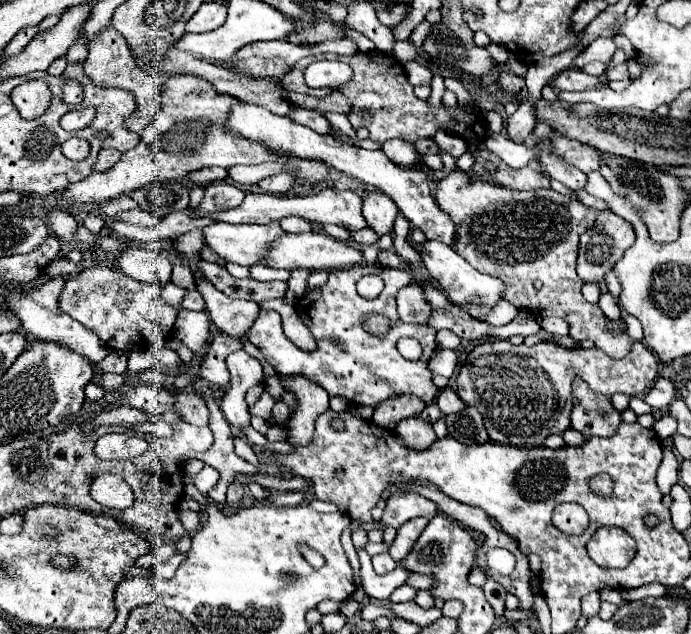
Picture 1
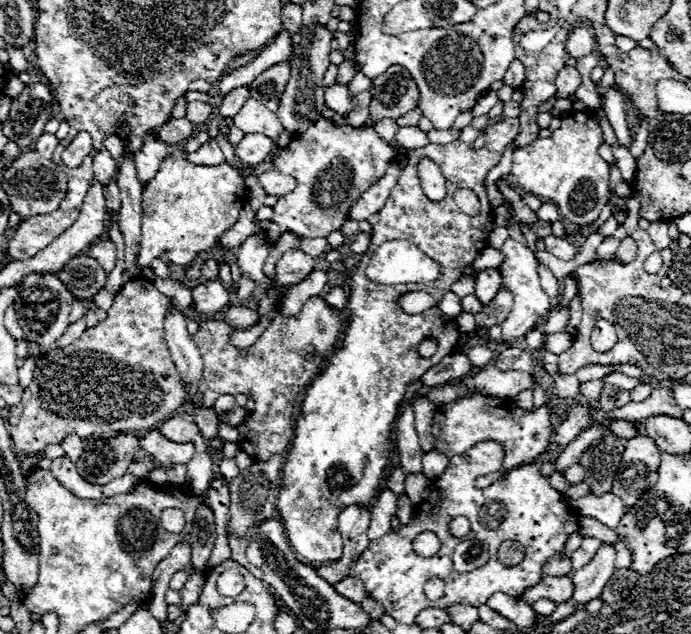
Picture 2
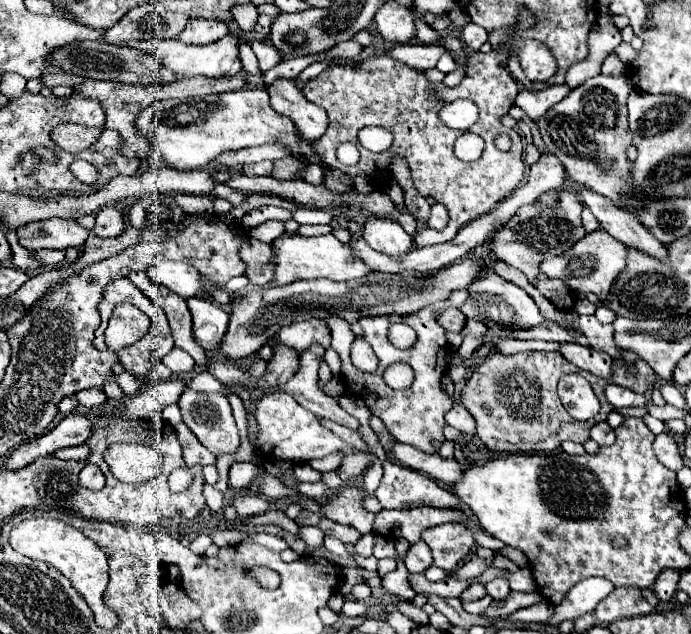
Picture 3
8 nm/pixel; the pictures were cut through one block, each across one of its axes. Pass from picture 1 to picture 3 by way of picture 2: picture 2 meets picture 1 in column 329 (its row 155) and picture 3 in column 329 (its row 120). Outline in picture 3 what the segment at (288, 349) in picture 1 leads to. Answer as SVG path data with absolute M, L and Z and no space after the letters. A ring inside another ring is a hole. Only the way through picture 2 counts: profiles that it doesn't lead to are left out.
M448 298L448 300L442 300L442 302L436 302L436 304L430 304L430 306L424 306L412 314L406 314L406 316L400 316L400 314L390 314L390 316L374 316L374 318L362 318L360 320L360 328L362 328L362 338L374 348L376 356L378 356L378 370L368 374L368 372L362 372L358 370L352 362L350 362L350 346L352 342L356 340L356 334L352 330L352 324L342 320L342 318L326 318L324 322L328 324L330 328L330 334L332 334L332 348L336 350L336 354L340 356L340 362L342 362L342 368L340 368L340 374L342 378L346 380L346 388L360 396L364 400L364 404L370 408L370 412L374 416L378 416L384 426L388 428L388 432L398 440L398 442L404 442L404 444L412 444L424 452L436 452L438 448L434 448L432 440L438 440L438 442L444 442L444 436L442 436L442 428L446 424L444 420L444 412L448 412L448 408L452 408L452 398L442 390L442 378L446 374L446 368L448 368L448 348L446 348L446 338L444 338L444 328L440 328L440 324L436 324L436 312L444 310L444 308L450 308L450 306L460 306L458 298ZM394 322L404 322L408 324L410 328L416 330L416 342L412 348L408 350L398 350L390 344L388 340L388 328L390 324ZM394 362L406 362L412 366L414 370L414 382L410 388L406 390L392 390L382 374L384 370L394 364Z

